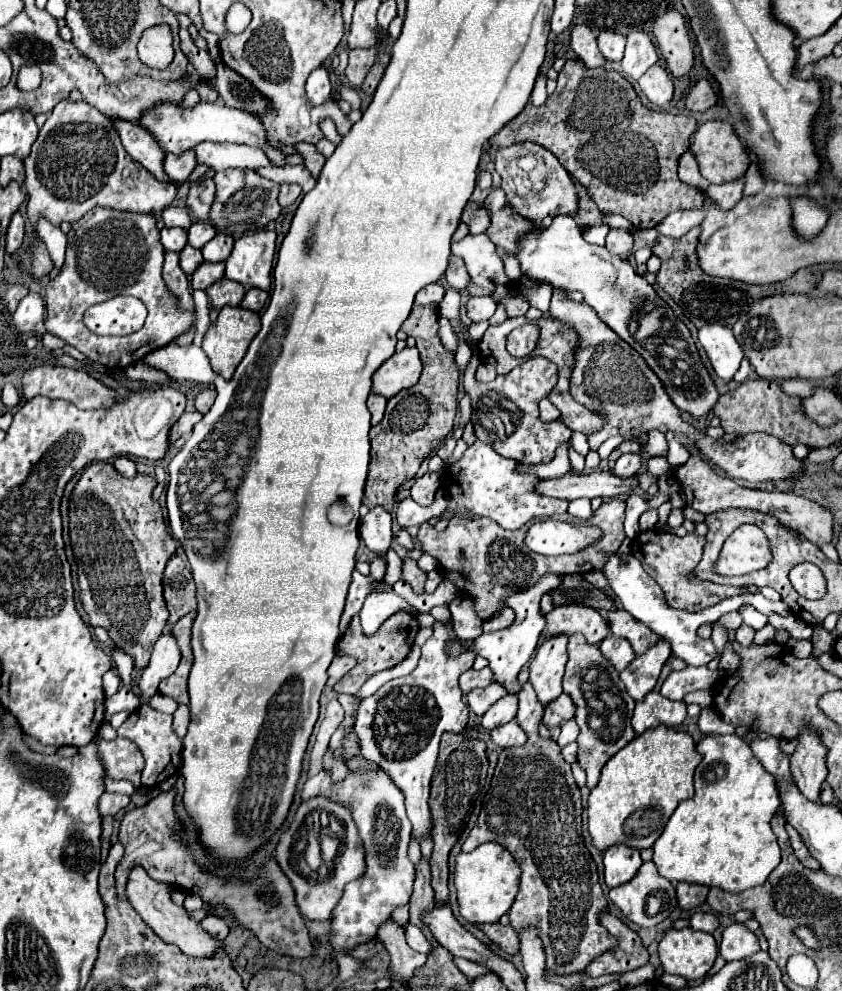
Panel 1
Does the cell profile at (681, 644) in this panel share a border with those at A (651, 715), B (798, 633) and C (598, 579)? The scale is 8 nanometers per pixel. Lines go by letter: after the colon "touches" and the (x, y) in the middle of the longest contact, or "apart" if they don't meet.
A: apart
B: touches (780, 614)
C: touches (608, 584)

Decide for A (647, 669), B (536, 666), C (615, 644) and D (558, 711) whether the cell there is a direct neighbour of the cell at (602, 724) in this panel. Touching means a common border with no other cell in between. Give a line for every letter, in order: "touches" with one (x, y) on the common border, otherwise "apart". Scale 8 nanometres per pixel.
A: touches (626, 688)
B: touches (565, 665)
C: touches (608, 659)
D: touches (572, 701)

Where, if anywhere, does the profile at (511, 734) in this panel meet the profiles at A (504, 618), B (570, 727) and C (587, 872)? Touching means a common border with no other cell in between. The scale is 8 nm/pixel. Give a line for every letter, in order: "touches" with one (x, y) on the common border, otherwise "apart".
A: apart
B: apart
C: touches (522, 731)

